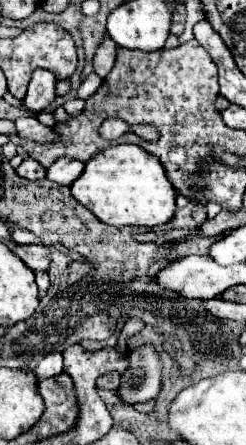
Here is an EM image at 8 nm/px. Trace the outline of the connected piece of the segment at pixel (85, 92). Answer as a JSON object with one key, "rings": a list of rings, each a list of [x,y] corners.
{"rings":[[[91,73],[78,87],[78,98],[86,100],[92,96],[102,83],[101,78],[96,73]]]}

